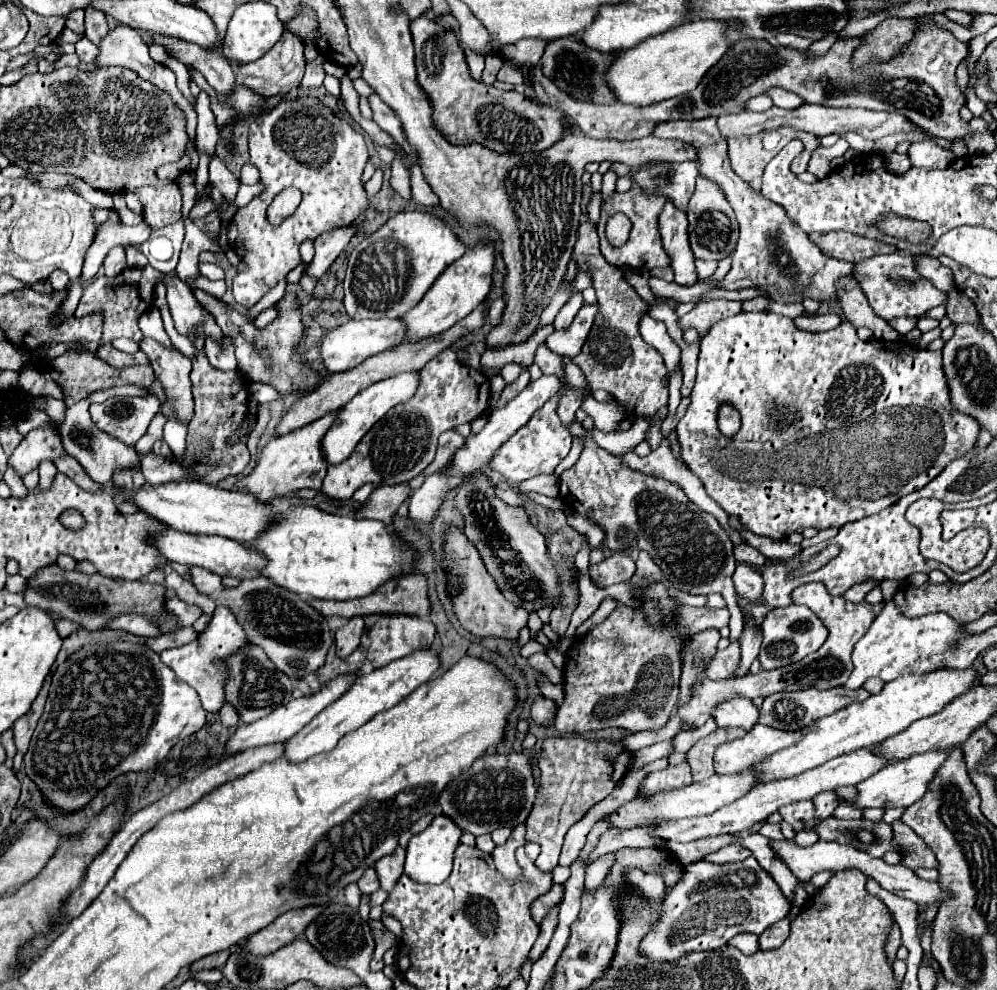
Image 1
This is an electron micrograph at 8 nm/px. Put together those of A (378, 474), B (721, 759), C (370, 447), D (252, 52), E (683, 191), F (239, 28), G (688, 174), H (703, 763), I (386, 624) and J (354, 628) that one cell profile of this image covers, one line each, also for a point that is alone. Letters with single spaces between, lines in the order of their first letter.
A C
B
D F
E G
H
I
J

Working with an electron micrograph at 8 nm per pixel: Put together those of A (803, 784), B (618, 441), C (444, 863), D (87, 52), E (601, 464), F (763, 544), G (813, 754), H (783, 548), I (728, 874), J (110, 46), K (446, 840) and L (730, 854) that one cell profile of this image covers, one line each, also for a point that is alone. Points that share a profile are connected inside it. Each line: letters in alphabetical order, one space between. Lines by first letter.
A
B
C K
D
E
F H
G
I
J
L

